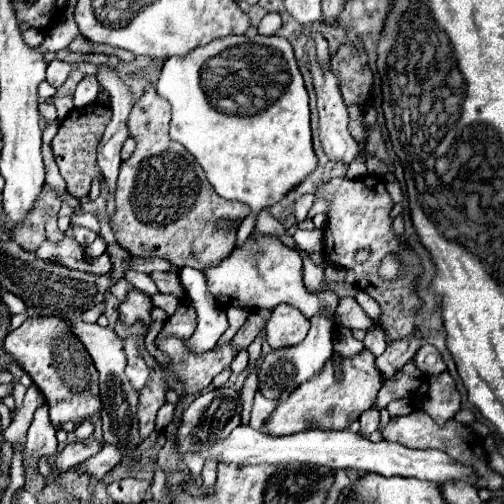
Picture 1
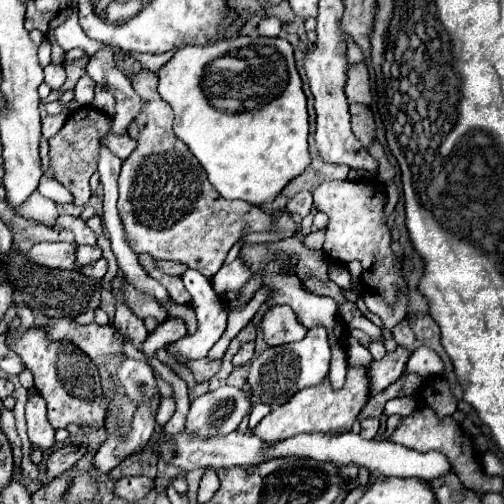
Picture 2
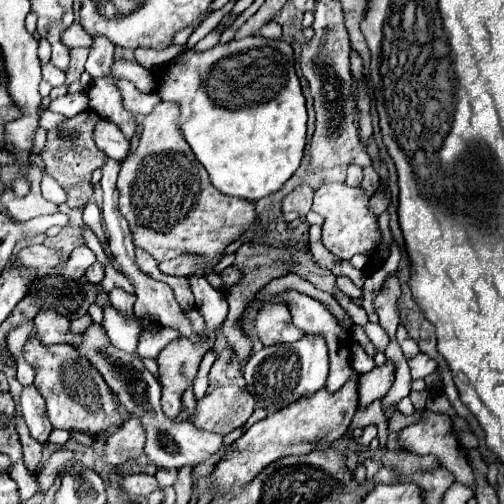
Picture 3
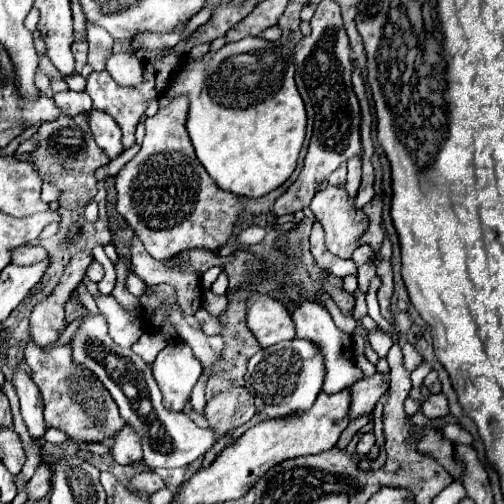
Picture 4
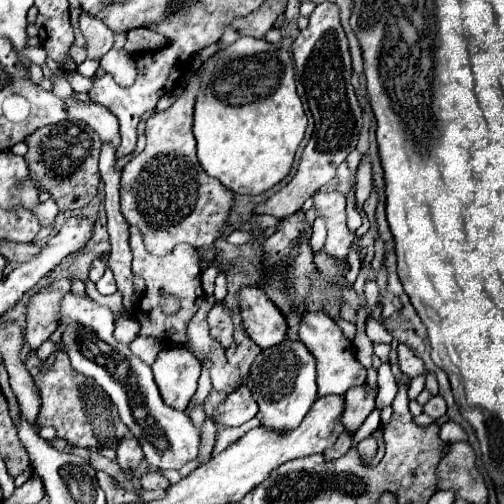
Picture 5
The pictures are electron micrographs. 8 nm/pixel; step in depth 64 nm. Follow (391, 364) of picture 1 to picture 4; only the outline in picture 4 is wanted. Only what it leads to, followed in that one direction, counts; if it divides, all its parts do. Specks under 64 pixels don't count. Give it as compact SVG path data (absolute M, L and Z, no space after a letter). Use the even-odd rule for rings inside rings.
M374 374L372 378L364 378L352 384L350 388L352 400L350 400L350 412L348 412L350 422L360 416L372 414L374 404L386 392L386 388L388 388L388 378L384 378L382 374Z

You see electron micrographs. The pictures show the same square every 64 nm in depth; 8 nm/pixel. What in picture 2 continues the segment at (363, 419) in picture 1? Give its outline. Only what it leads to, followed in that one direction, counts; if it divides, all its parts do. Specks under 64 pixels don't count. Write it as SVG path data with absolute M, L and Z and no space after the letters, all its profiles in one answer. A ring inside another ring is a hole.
M374 418L364 420L364 422L362 422L362 432L360 432L360 436L362 436L364 440L372 440L376 434L378 434L378 420L374 420Z

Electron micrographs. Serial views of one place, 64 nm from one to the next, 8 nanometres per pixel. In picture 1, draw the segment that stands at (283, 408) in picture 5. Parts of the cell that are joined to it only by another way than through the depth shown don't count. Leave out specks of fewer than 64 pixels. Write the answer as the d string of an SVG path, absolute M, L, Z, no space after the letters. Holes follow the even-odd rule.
M314 316L310 322L312 322L310 332L300 344L272 350L264 358L260 358L256 374L258 374L258 390L262 392L264 398L280 400L282 394L292 394L300 384L318 376L324 370L326 362L332 358L332 324L334 322L324 316Z

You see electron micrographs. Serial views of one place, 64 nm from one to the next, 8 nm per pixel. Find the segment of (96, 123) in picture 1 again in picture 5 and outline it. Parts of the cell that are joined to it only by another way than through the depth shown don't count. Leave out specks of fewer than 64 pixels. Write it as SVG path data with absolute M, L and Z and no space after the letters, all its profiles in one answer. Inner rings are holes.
M60 122L52 126L44 126L26 138L28 152L24 160L28 162L30 180L38 190L50 194L50 198L58 204L60 212L84 208L98 190L100 172L98 172L98 154L102 140L96 138L92 128L84 122Z

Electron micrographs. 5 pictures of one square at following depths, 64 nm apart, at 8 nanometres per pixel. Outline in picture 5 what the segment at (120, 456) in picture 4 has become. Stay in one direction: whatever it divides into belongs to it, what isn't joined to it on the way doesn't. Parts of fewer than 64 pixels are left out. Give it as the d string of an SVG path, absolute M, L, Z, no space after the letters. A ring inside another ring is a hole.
M126 438L122 440L122 444L118 446L116 450L118 454L118 464L124 468L124 470L136 470L144 458L142 454L142 448L138 444L136 438Z

